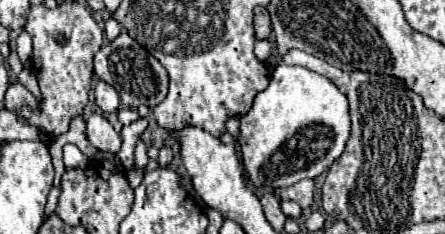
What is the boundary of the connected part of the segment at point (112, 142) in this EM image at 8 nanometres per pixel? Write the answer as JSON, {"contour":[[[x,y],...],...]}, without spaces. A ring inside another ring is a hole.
{"contour":[[[94,112],[88,120],[86,120],[86,136],[92,142],[92,146],[96,146],[100,152],[110,152],[110,154],[118,154],[120,146],[122,146],[122,138],[120,134],[114,130],[114,126],[104,118],[102,112]]]}

